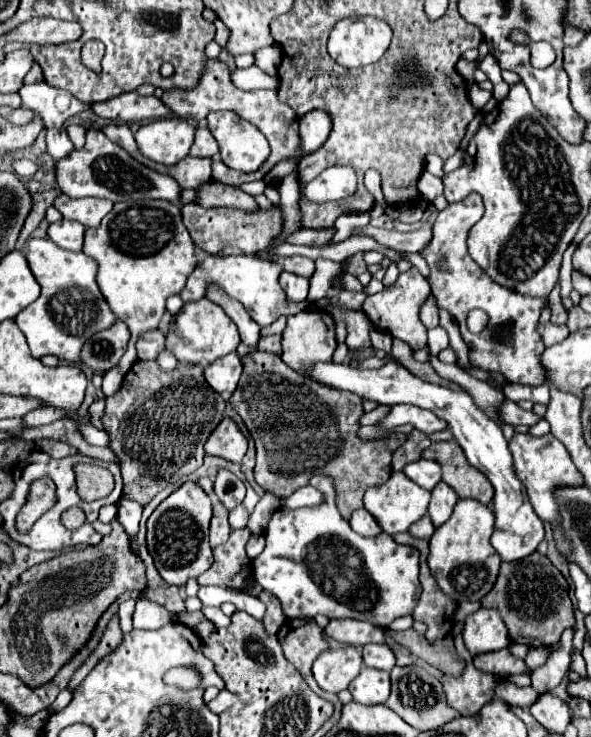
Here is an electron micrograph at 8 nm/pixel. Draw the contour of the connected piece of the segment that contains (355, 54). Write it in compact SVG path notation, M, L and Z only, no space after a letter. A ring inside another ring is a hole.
M377 17L341 19L329 37L329 55L343 67L365 67L381 59L391 43L391 27Z

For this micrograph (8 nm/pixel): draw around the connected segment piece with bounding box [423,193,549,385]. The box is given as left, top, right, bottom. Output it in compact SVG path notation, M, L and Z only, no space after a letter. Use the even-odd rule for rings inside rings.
M471 193L457 203L449 203L443 211L439 211L439 217L433 225L433 239L423 251L423 257L431 269L431 291L437 299L437 305L457 319L461 337L469 347L469 361L473 365L501 373L507 383L541 385L545 381L541 367L541 353L545 345L536 327L549 297L529 297L501 287L469 257L465 243L467 233L481 215L483 203L477 193ZM471 309L483 309L489 315L489 325L479 335L473 335L465 325Z

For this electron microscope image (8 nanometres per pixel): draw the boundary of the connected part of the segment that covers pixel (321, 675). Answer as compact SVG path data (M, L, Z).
M339 647L323 651L313 663L313 677L321 689L339 693L359 675L363 667L361 651L355 647Z

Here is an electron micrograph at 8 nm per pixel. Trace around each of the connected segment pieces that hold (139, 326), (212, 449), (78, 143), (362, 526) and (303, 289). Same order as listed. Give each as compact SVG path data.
M155 199L153 205L125 201L115 203L111 213L103 217L97 229L85 231L83 253L99 263L97 283L101 287L101 293L105 295L109 307L113 307L113 313L117 313L131 331L127 353L121 357L119 365L107 371L103 377L101 389L109 397L119 391L125 373L137 361L133 339L137 339L141 331L149 331L149 327L159 325L165 313L165 301L171 295L181 293L187 277L197 267L195 245L181 221L181 209L175 203L161 199Z
M225 417L217 429L209 435L205 443L205 453L207 455L217 455L233 463L241 463L243 455L247 451L247 437L239 431L237 423Z
M69 125L67 131L71 131L71 141L75 149L81 149L85 145L85 127L83 125Z
M357 509L351 519L349 519L353 531L357 531L363 537L375 537L381 533L381 527L377 525L377 521L373 519L373 515L367 509Z
M283 271L281 277L279 277L279 283L281 283L283 291L289 295L289 299L293 299L293 301L307 299L309 279L305 279L301 275L295 275L295 273L289 273L289 271Z

